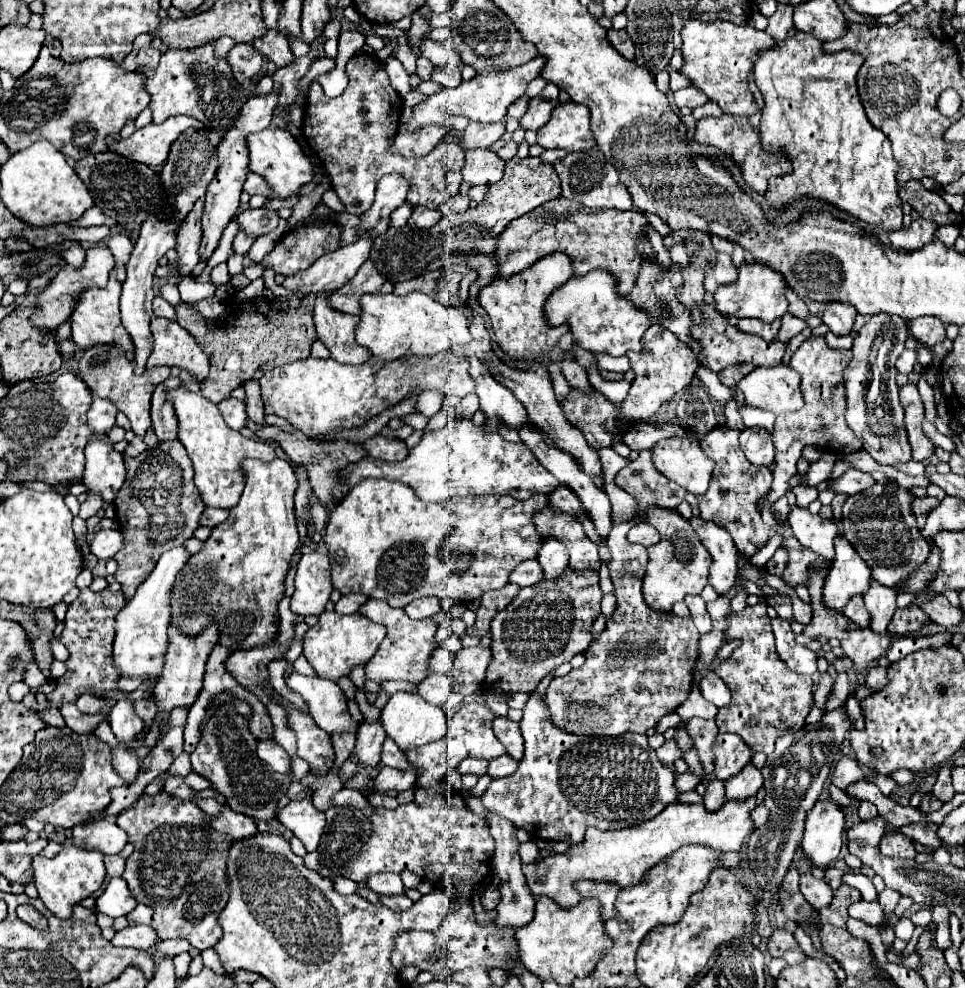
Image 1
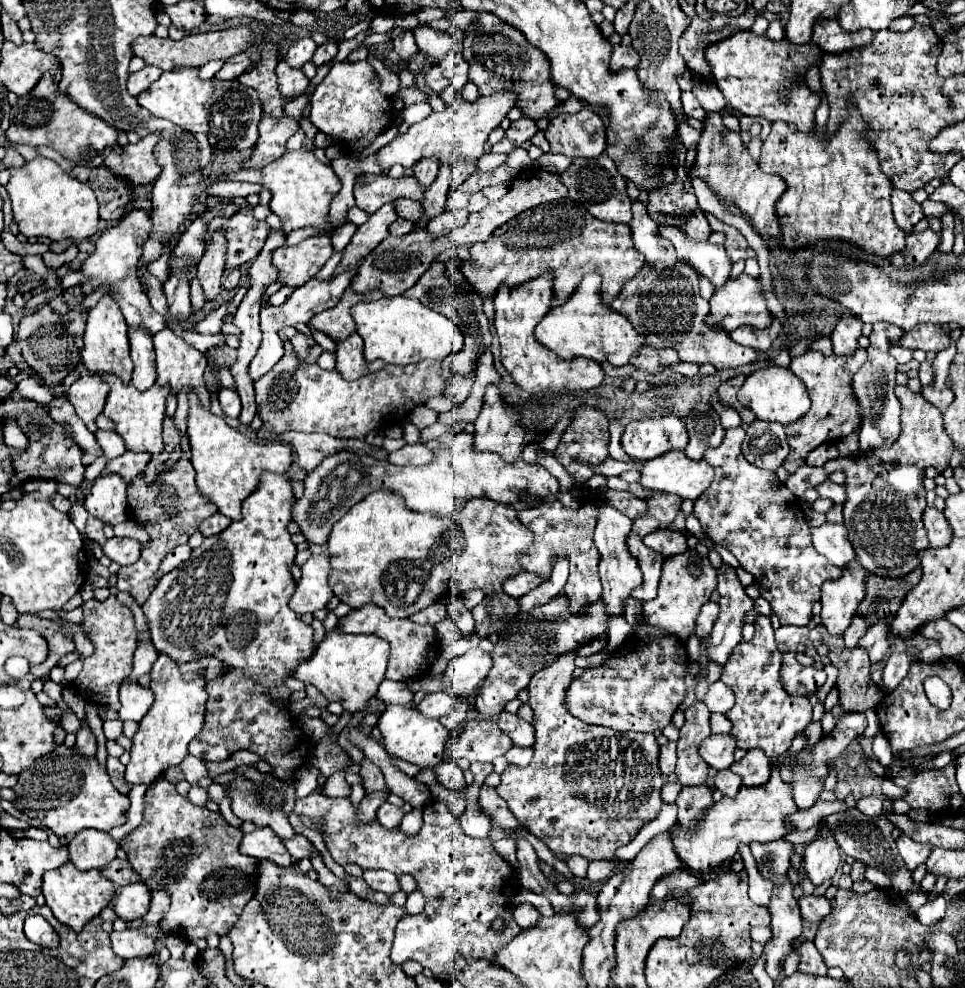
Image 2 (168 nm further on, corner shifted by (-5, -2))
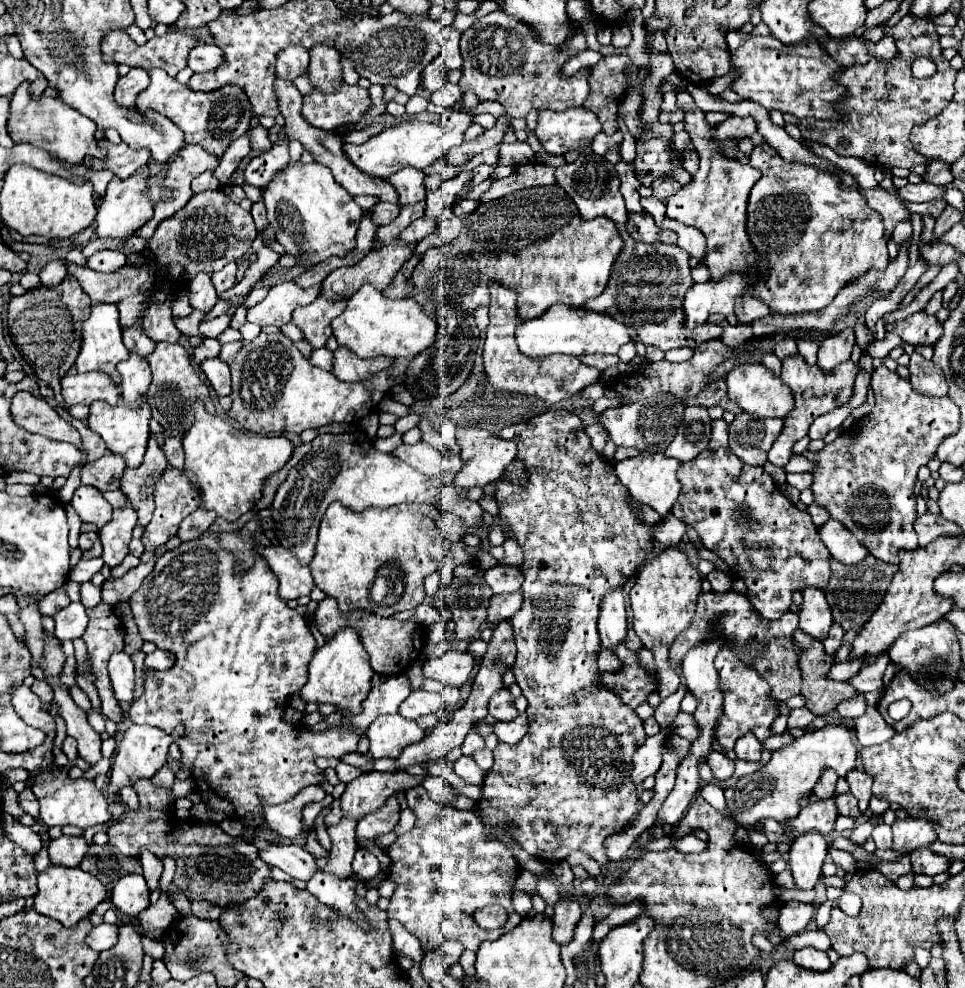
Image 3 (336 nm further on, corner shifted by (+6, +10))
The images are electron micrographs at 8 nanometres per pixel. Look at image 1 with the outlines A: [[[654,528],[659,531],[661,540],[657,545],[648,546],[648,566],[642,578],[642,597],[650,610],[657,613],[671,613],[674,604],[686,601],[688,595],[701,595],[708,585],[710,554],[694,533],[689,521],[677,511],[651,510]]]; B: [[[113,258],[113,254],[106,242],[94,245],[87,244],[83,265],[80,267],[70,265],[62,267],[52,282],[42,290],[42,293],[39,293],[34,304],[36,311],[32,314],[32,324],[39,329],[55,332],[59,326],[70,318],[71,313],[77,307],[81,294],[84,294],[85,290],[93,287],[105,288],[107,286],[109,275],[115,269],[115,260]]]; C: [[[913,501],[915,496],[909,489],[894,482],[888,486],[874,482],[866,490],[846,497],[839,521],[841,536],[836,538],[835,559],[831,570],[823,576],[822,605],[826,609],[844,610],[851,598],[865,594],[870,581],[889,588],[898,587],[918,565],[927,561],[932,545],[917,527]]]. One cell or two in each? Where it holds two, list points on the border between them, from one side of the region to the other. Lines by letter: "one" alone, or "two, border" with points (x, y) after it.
A: one
B: one
C: two, border (840, 536), (855, 550), (868, 567), (872, 580)

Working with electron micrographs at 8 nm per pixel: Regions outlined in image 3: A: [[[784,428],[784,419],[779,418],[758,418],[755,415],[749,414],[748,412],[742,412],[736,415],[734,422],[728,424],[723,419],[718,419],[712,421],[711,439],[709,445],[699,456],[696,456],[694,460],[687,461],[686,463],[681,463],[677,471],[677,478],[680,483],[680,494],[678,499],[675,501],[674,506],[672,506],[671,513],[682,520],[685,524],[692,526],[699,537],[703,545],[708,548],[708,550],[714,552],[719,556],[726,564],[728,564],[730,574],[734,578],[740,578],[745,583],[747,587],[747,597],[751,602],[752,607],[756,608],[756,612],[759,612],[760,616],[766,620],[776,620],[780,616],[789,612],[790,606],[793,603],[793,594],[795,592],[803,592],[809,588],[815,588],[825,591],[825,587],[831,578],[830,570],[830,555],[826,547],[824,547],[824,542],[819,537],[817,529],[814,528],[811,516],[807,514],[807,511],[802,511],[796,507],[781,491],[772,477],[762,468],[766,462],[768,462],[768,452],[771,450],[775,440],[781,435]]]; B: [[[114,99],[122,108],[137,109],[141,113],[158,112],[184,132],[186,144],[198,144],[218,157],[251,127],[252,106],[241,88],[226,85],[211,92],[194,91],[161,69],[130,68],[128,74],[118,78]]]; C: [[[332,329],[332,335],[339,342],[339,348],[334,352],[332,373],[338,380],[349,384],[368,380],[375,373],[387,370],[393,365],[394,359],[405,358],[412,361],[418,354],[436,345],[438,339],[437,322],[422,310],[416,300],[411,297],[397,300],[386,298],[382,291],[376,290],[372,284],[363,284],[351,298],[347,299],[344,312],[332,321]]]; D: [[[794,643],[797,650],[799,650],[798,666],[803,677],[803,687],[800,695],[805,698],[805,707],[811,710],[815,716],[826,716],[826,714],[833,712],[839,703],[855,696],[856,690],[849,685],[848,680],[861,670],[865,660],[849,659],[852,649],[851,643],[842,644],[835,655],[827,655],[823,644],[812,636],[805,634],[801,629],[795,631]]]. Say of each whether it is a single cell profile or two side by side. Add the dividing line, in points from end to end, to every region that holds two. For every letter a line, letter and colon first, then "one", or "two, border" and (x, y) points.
A: two, border (730, 424), (727, 434), (728, 447), (745, 463), (762, 466)
B: two, border (148, 71), (149, 82), (137, 96), (135, 100), (136, 108)
C: two, border (339, 346), (348, 347), (361, 358), (382, 355), (393, 359)
D: two, border (833, 655), (832, 663), (826, 675), (830, 679), (847, 681)

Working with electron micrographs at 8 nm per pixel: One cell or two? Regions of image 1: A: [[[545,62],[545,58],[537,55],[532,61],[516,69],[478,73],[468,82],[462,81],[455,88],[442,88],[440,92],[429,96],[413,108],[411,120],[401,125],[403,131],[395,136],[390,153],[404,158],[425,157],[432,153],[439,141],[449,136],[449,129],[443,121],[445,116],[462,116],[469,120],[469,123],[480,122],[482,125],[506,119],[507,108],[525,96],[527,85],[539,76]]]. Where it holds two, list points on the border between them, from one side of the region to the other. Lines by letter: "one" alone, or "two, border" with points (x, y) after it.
A: two, border (406, 124), (406, 128), (410, 132), (415, 132), (425, 124), (443, 125)

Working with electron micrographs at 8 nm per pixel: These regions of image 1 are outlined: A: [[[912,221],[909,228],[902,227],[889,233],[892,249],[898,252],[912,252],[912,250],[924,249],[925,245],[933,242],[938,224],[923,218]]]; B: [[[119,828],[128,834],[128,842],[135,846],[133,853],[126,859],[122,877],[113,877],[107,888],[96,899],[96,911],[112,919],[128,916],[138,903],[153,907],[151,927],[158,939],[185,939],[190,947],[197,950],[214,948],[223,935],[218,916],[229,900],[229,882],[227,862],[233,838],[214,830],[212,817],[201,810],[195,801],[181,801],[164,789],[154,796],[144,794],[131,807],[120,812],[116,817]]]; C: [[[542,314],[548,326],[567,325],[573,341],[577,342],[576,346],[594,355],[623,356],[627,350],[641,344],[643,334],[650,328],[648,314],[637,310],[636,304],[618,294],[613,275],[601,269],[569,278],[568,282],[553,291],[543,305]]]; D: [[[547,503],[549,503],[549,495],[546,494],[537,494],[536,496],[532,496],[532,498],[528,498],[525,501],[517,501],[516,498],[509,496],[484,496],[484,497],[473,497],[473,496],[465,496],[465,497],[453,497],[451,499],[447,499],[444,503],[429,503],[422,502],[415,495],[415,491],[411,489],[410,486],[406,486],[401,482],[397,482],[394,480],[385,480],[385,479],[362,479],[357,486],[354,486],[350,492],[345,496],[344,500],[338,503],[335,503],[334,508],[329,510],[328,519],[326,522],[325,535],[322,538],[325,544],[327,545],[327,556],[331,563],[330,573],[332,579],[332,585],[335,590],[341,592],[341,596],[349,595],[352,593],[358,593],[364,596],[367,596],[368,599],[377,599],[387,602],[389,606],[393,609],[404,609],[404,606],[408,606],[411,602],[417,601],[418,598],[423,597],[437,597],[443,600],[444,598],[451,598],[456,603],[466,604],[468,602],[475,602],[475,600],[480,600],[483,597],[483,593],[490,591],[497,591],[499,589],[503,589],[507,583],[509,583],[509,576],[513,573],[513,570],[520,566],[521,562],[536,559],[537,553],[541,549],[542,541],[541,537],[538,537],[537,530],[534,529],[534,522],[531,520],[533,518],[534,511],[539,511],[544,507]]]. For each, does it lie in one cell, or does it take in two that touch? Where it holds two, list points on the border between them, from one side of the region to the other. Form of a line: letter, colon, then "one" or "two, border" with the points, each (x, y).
A: one
B: two, border (122, 876), (130, 893), (138, 902)
C: one
D: one

